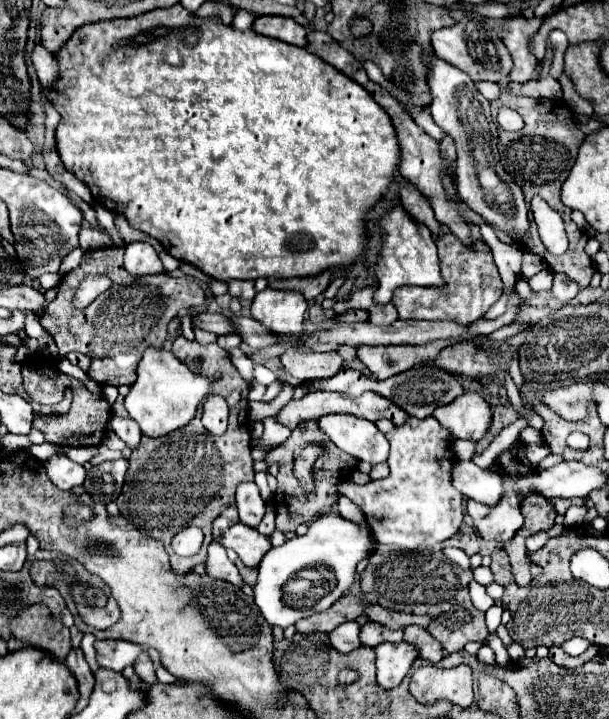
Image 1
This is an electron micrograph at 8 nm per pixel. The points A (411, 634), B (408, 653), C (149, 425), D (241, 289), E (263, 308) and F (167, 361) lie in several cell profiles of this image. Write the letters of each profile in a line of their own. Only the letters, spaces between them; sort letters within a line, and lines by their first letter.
A
B
C F
D
E

